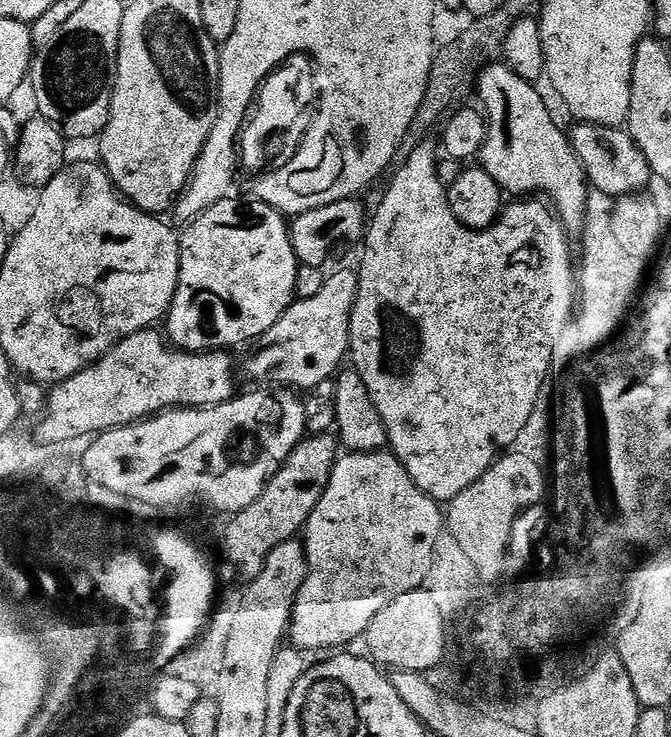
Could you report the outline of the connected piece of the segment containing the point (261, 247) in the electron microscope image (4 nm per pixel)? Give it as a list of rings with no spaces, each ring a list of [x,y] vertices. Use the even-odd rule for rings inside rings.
[[[236,199],[210,206],[180,236],[178,290],[166,317],[166,336],[182,352],[233,350],[247,340],[259,341],[296,300],[296,279],[302,265],[294,254],[289,221],[269,204],[243,204]]]

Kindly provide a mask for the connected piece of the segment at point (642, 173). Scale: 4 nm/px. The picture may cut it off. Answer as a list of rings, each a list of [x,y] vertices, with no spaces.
[[[576,122],[573,125],[573,128],[570,128],[572,148],[582,162],[591,187],[613,198],[640,194],[649,187],[648,180],[653,179],[652,168],[646,162],[640,147],[634,143],[623,127],[597,128],[595,124],[583,122]]]

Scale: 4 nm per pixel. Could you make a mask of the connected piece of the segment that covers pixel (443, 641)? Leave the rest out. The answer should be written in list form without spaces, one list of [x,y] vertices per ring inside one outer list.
[[[424,586],[415,588],[412,592],[402,594],[402,598],[394,598],[394,602],[385,606],[374,617],[374,622],[370,622],[366,633],[369,639],[367,651],[371,659],[385,669],[426,673],[443,665],[446,645],[450,640],[444,625],[446,619],[434,602],[434,595]]]

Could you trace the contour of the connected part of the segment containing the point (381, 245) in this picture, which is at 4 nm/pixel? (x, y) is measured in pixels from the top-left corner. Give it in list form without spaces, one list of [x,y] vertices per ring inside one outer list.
[[[428,142],[420,144],[418,150],[414,150],[414,154],[410,154],[410,158],[406,158],[406,162],[391,173],[392,185],[385,190],[376,213],[373,216],[371,213],[370,223],[362,240],[364,257],[360,260],[360,268],[358,267],[360,281],[350,326],[350,360],[356,363],[353,364],[354,371],[360,375],[362,382],[366,382],[366,390],[370,390],[370,398],[374,398],[378,414],[382,414],[392,455],[399,458],[400,465],[404,467],[406,474],[410,474],[418,490],[437,502],[450,502],[458,498],[458,494],[462,494],[466,486],[474,486],[474,482],[478,482],[478,478],[486,474],[486,470],[501,455],[502,450],[511,449],[512,443],[529,421],[530,414],[533,414],[538,396],[546,388],[544,379],[552,368],[556,343],[559,342],[568,319],[572,320],[574,316],[574,305],[578,300],[578,276],[574,271],[574,264],[572,268],[569,233],[560,223],[560,217],[543,199],[520,198],[512,202],[516,204],[509,203],[500,217],[492,223],[492,227],[483,228],[481,232],[462,226],[462,222],[454,218],[454,210],[450,210],[448,189],[436,173],[438,152],[436,156],[430,145]]]

